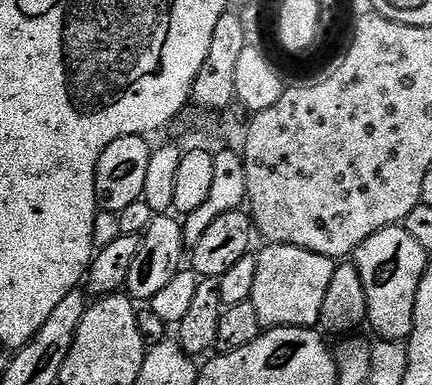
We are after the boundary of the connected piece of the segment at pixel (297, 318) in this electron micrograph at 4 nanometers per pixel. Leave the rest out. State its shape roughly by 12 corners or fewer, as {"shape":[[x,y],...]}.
{"shape":[[295,245],[256,252],[262,329],[316,328],[337,263]]}

